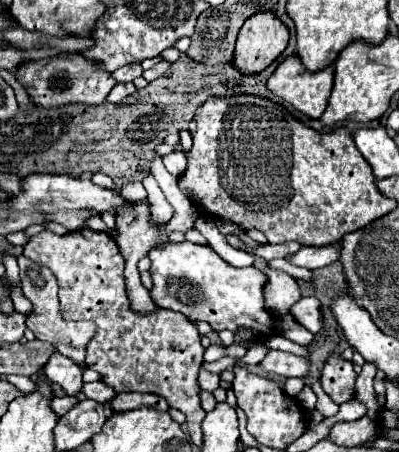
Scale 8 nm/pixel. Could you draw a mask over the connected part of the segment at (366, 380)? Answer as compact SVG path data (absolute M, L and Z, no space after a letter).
M365 362L361 374L357 376L357 382L355 382L355 400L363 402L367 406L367 412L369 416L377 422L377 416L381 416L381 404L377 402L377 396L375 396L375 390L373 390L373 378L375 378L375 372L377 368L373 368L373 364Z

